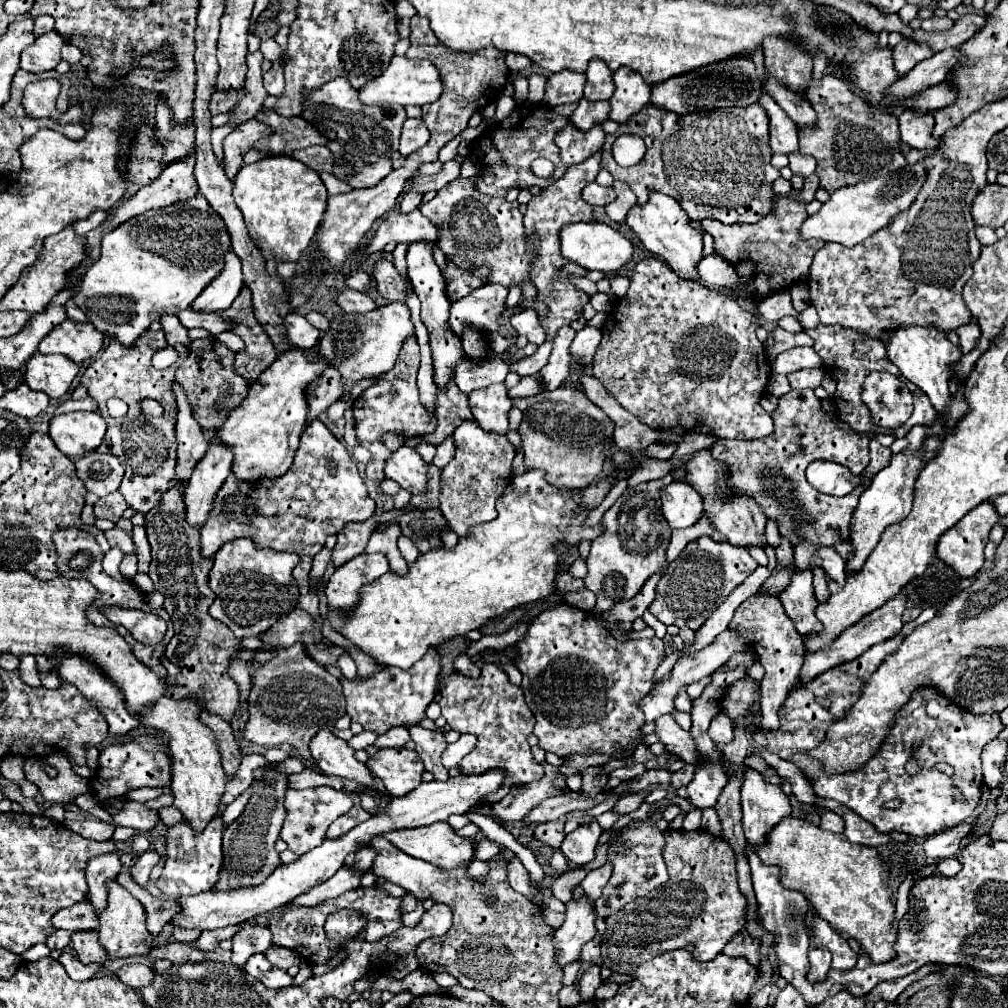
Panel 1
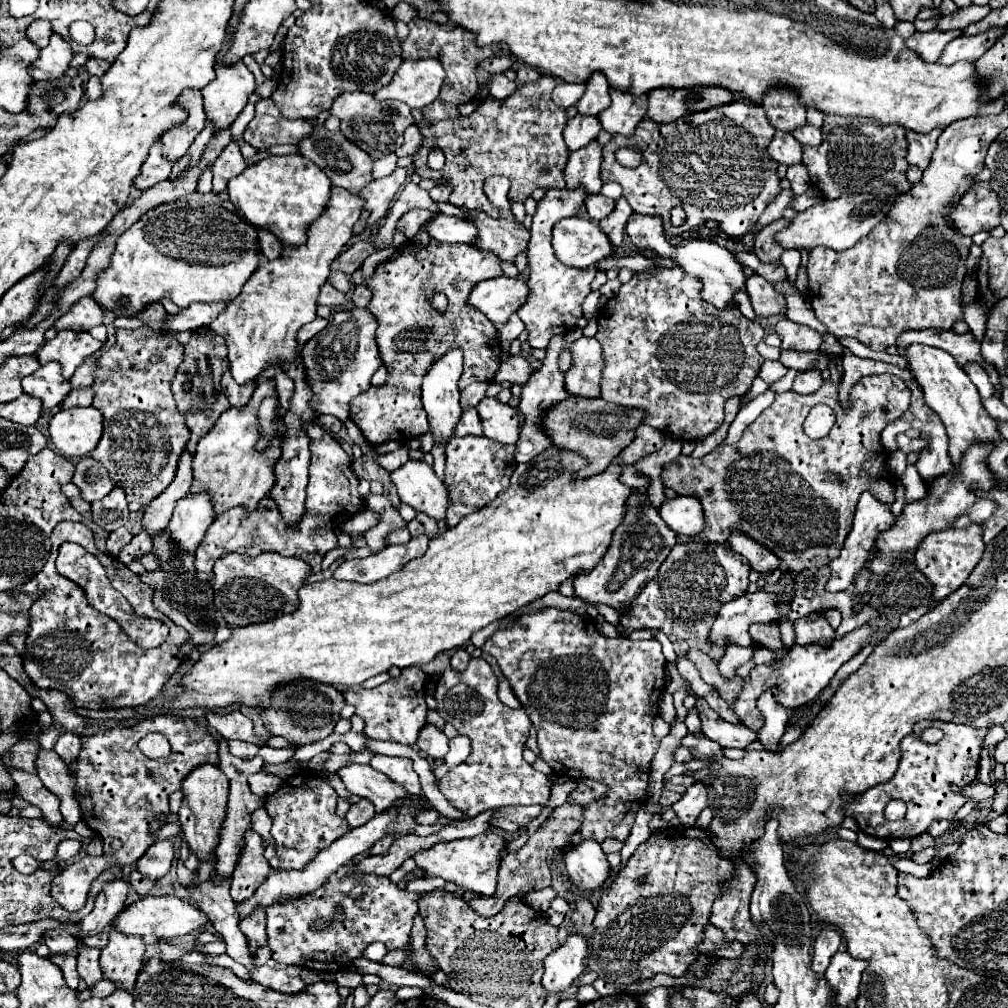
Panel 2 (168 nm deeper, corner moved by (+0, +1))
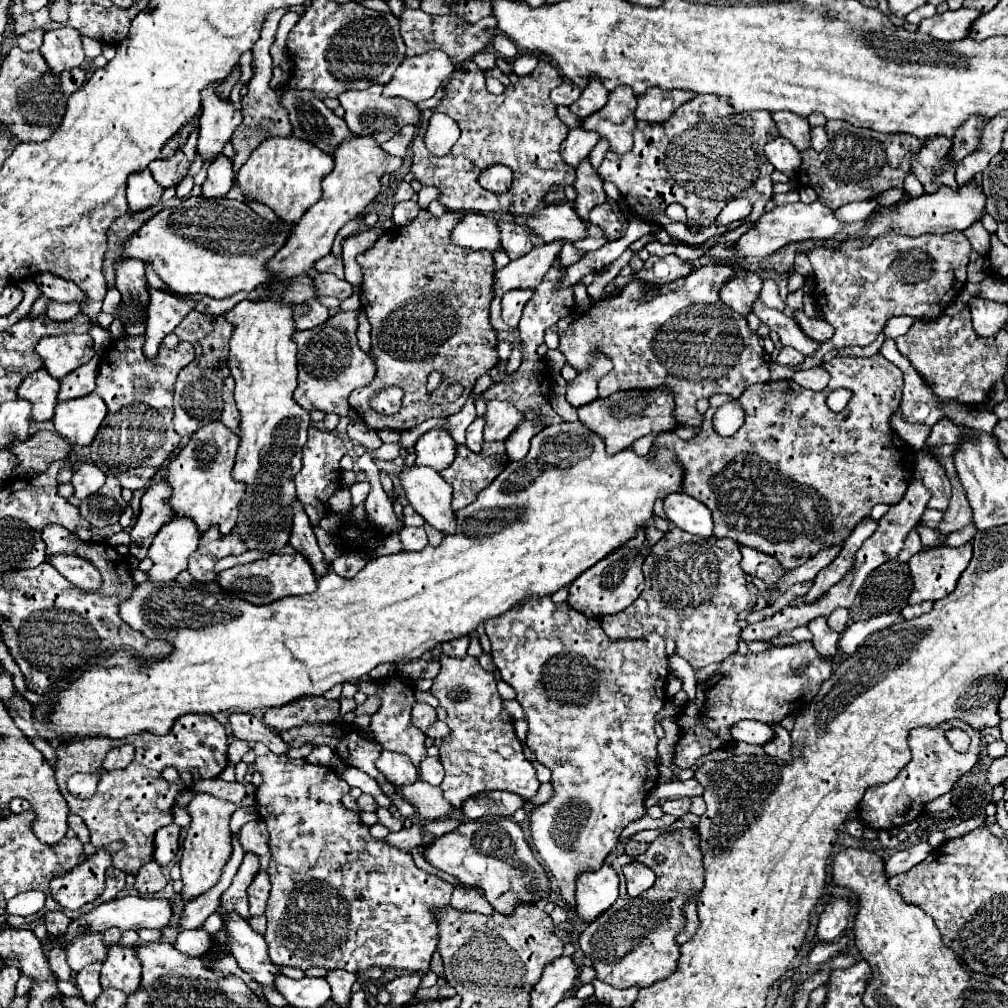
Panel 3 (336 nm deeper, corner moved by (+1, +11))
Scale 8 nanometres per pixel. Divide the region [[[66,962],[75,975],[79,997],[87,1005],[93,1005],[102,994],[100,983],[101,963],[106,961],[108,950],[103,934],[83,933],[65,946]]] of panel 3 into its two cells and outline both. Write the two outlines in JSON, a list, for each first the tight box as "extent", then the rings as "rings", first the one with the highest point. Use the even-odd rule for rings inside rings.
[{"extent":[65,933,108,974],"rings":[[[83,933],[79,938],[65,946],[66,962],[73,974],[78,974],[90,963],[106,961],[108,950],[103,942],[103,934]]]},{"extent":[75,962,102,1005],"rings":[[[100,962],[90,963],[90,966],[84,967],[82,971],[75,974],[75,986],[79,990],[79,997],[87,1005],[93,1005],[102,994],[100,974]]]}]

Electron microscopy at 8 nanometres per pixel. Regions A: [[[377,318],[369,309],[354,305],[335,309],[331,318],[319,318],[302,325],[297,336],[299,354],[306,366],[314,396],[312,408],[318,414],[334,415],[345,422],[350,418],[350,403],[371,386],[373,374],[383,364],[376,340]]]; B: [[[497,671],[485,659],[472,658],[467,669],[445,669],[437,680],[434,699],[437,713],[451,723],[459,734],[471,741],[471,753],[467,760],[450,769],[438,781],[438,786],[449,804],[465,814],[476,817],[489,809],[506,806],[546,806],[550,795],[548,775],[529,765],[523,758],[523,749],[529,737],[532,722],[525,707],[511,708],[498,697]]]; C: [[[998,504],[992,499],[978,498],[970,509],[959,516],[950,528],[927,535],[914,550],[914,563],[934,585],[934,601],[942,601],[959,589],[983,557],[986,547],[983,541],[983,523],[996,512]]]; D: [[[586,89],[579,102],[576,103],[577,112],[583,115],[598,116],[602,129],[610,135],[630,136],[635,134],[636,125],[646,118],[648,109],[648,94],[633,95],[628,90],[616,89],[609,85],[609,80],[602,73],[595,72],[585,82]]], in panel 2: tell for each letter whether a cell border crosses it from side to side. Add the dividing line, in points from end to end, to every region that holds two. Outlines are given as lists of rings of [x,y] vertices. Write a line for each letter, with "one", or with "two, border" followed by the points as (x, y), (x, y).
A: two, border (328, 318), (323, 328), (300, 347)
B: one
C: two, border (982, 523), (975, 521), (969, 522), (962, 527), (951, 527)
D: two, border (610, 86), (608, 89), (610, 102), (598, 115)

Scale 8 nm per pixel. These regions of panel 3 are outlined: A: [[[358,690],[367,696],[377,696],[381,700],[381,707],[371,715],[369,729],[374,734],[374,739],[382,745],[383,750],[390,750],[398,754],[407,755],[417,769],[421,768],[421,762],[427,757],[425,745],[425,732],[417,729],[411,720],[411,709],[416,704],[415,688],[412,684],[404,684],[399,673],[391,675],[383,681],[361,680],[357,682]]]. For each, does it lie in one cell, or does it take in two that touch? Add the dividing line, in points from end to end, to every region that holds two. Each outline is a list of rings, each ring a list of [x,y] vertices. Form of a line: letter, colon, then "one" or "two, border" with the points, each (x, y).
A: one

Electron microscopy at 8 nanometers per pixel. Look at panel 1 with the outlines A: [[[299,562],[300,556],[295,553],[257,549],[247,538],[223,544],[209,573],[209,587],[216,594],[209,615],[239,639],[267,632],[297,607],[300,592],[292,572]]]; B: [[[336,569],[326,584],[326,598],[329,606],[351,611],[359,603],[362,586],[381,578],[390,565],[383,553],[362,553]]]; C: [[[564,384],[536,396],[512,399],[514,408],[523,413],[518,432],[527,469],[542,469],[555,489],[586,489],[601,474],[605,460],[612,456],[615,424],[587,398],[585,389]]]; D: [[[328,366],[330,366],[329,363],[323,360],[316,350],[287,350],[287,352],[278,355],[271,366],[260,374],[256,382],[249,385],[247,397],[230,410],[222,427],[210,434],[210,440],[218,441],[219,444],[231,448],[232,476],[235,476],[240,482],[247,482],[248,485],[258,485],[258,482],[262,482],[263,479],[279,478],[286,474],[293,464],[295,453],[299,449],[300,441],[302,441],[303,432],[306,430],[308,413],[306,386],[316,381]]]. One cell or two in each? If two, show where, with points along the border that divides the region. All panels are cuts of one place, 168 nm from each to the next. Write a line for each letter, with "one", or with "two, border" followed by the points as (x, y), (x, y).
A: one
B: one
C: one
D: one

